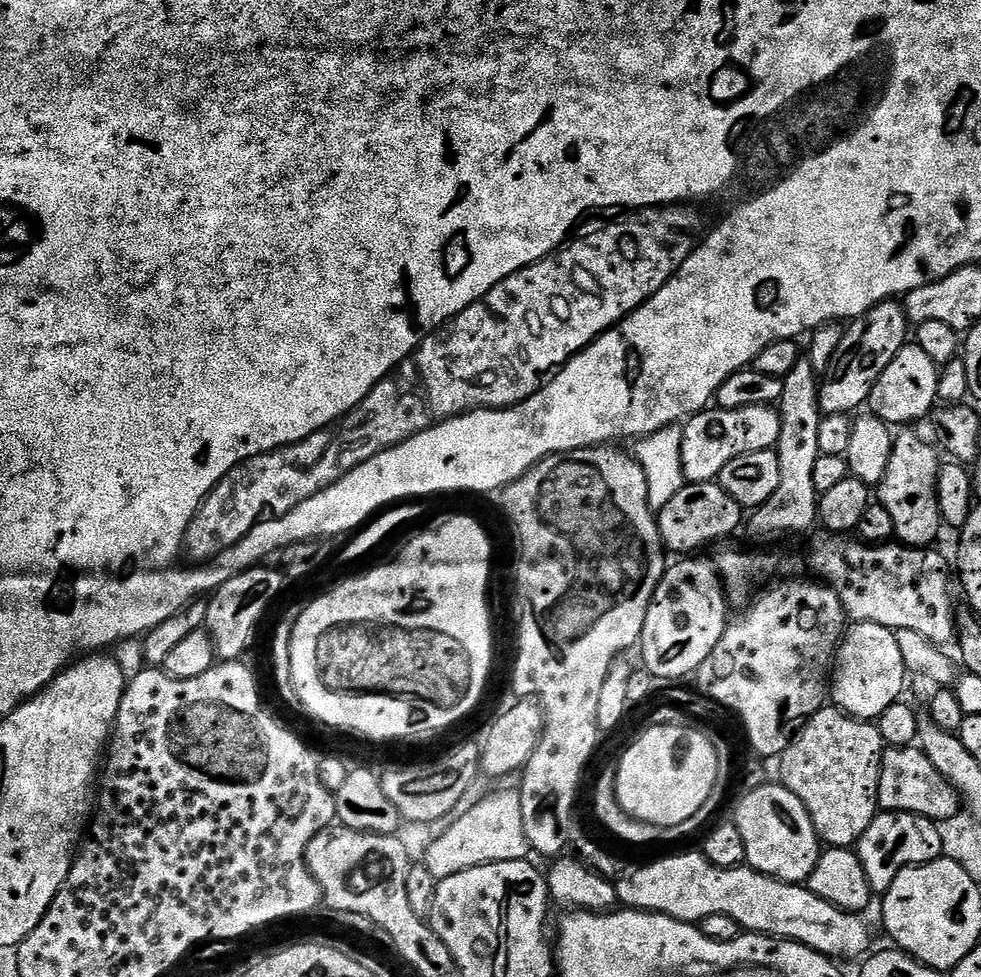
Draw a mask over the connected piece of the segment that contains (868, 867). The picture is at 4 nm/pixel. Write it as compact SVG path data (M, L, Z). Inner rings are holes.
M881 811L866 826L862 838L854 846L873 893L882 894L898 878L902 870L916 864L929 864L944 856L943 834L937 821L909 812Z

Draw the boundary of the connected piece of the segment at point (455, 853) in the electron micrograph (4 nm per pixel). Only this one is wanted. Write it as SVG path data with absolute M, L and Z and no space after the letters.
M493 791L459 818L450 830L442 834L442 838L431 841L427 846L428 853L422 856L422 862L430 870L430 874L436 876L437 881L450 878L450 874L470 870L474 866L525 859L530 849L526 830L522 826L522 802L519 791Z

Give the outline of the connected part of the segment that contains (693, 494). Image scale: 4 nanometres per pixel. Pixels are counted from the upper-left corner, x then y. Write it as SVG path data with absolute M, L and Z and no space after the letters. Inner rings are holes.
M709 482L707 484L685 483L678 494L674 494L671 502L666 502L666 506L658 514L660 526L660 541L669 553L676 554L696 554L707 544L712 544L715 540L724 540L727 536L732 536L740 528L740 515L742 509L730 494L719 482Z

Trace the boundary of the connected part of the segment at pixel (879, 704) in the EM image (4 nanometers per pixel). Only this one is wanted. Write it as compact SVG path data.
M856 622L845 631L830 676L830 696L835 707L857 720L879 721L886 706L903 697L900 695L904 692L904 679L902 653L898 651L898 638L893 629Z

